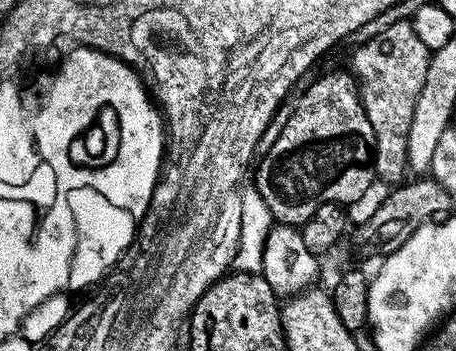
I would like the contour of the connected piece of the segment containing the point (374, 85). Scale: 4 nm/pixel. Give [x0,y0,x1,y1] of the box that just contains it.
[350,20,430,182]

